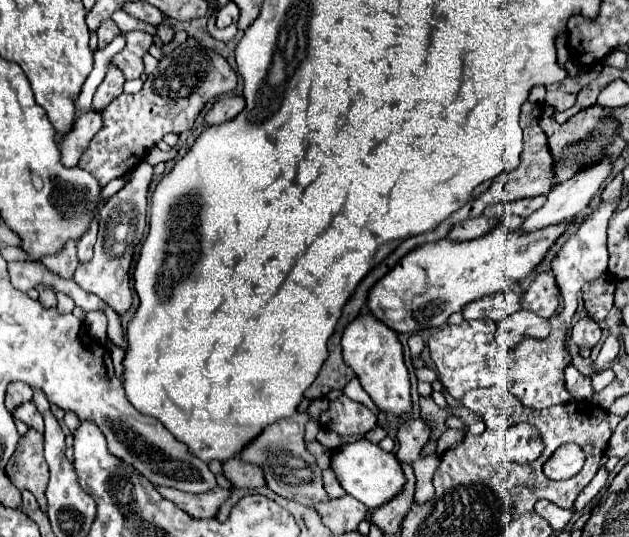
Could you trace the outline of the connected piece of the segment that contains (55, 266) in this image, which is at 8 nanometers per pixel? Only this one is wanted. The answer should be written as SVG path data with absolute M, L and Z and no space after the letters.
M69 244L69 248L65 248L65 252L61 252L61 256L47 256L41 262L45 264L45 268L49 272L57 274L63 280L71 280L75 268L79 266L79 260L75 254L75 244Z

